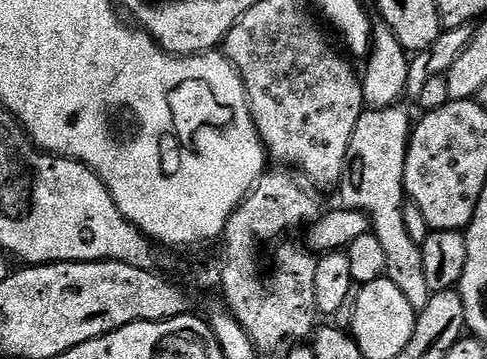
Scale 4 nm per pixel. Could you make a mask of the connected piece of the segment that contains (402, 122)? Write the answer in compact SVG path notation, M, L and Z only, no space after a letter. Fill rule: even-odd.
M403 107L390 109L367 109L353 127L353 139L349 139L347 166L343 168L343 180L337 186L342 208L366 213L370 232L375 234L385 251L387 271L385 277L397 285L411 308L424 309L431 298L431 288L425 279L425 263L420 245L409 239L405 228L403 206L403 176L407 145L411 142L413 117Z

